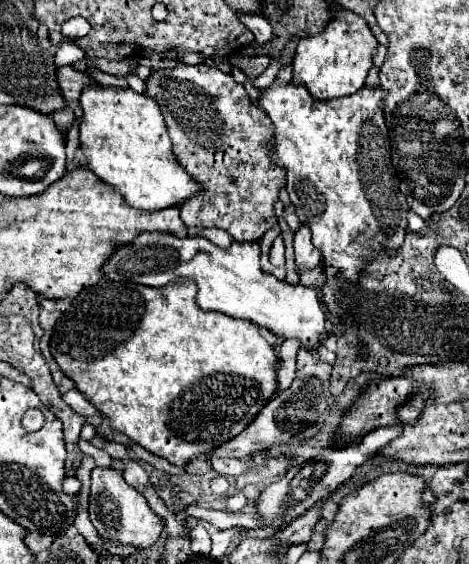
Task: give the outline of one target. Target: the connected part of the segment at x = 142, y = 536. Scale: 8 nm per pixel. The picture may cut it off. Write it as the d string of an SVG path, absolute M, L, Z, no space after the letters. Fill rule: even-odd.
M99 468L91 472L91 498L89 498L89 516L99 532L99 536L117 540L121 544L133 544L137 548L147 548L157 542L161 530L163 530L163 520L149 508L145 496L131 488L123 474L113 470L113 468Z

